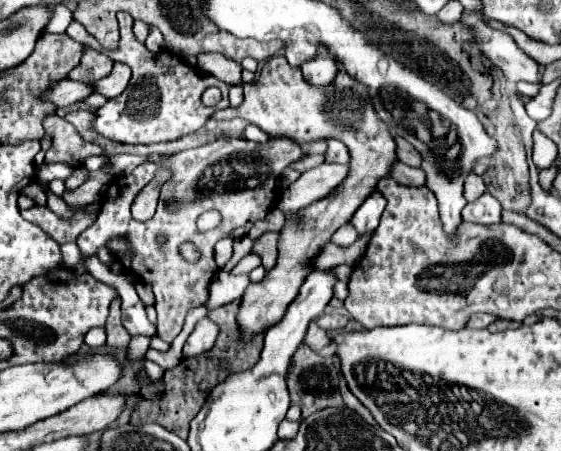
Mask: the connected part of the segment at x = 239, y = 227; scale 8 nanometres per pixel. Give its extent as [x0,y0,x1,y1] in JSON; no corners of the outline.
[77,138,301,344]

